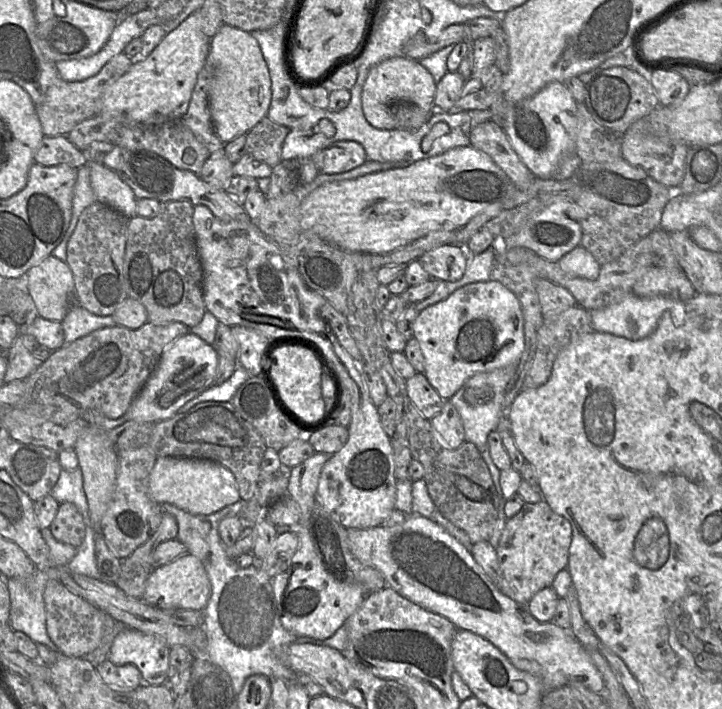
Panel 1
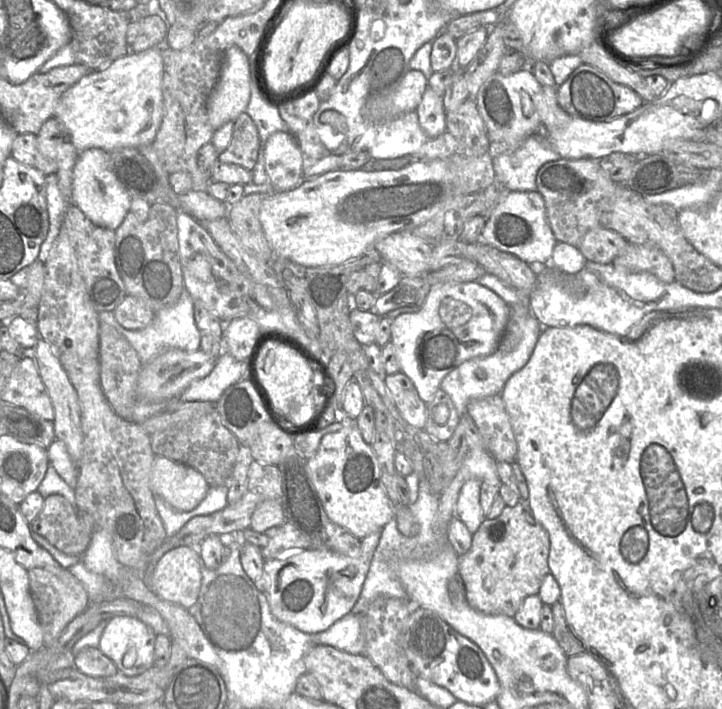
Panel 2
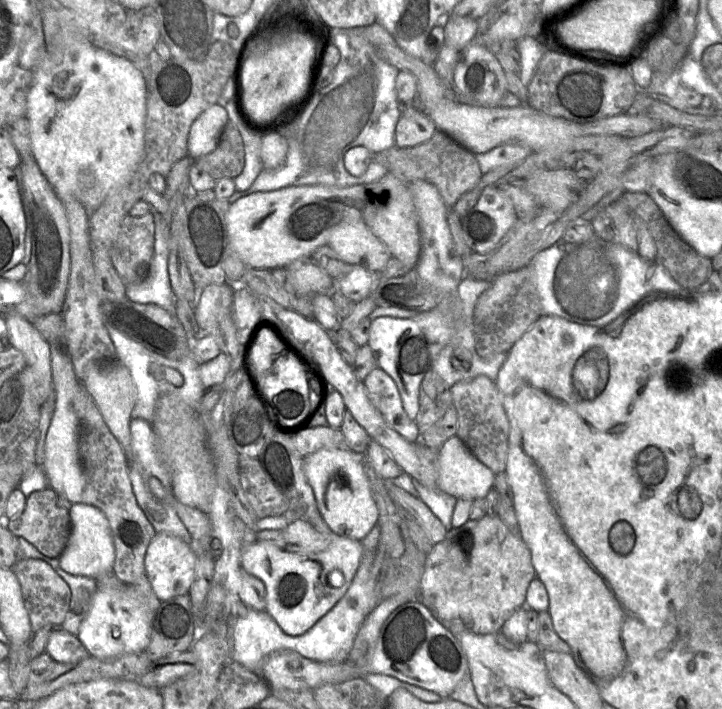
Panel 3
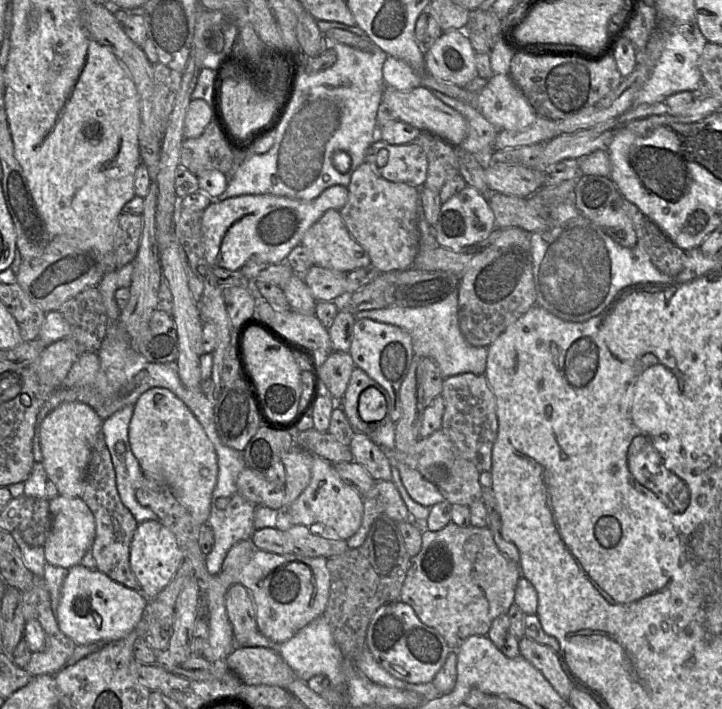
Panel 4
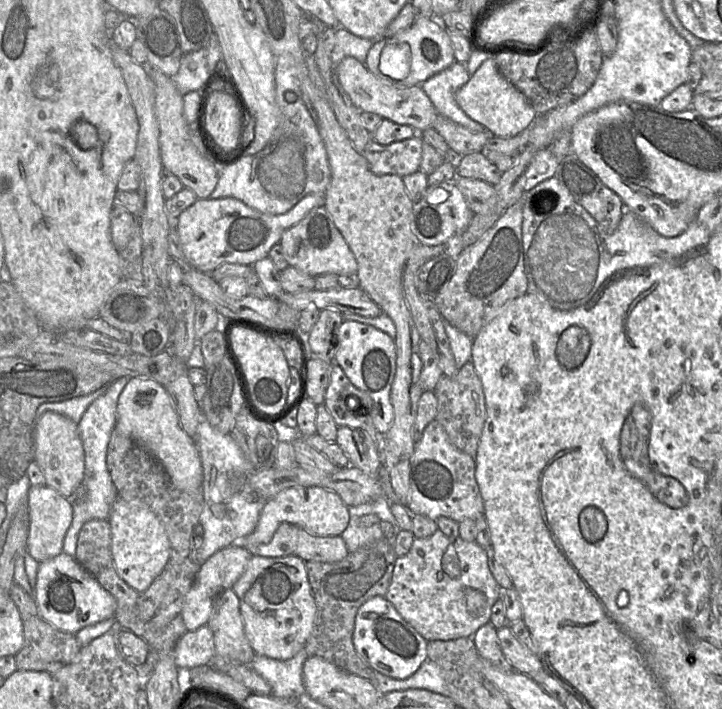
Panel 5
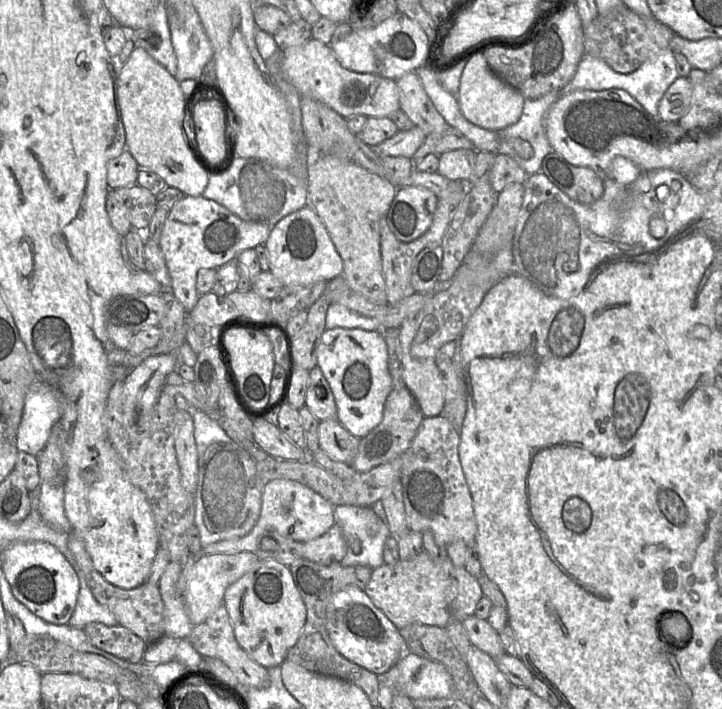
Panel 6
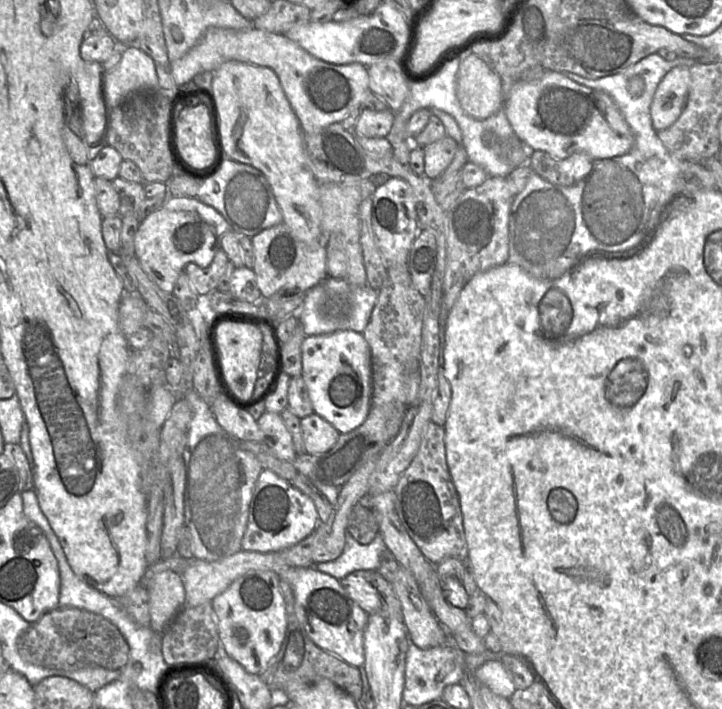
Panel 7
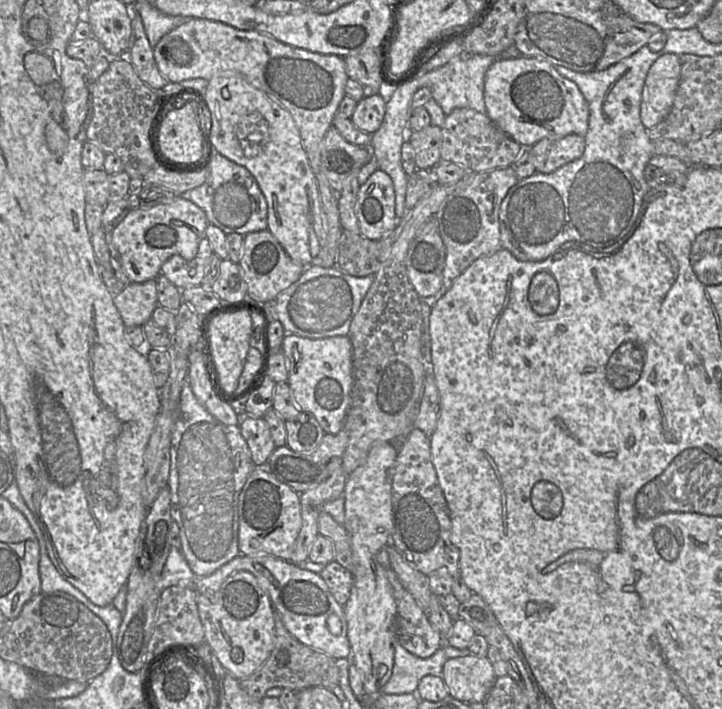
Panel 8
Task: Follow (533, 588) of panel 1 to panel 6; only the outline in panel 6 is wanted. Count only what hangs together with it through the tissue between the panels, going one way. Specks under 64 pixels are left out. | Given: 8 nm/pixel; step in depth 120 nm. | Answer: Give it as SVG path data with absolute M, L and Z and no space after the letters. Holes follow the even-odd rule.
M425 550L409 560L399 560L395 565L383 563L373 569L371 578L363 590L374 605L400 630L413 624L444 627L451 621L462 622L474 615L479 600L484 596L479 580L465 566L456 566L446 557L433 558Z

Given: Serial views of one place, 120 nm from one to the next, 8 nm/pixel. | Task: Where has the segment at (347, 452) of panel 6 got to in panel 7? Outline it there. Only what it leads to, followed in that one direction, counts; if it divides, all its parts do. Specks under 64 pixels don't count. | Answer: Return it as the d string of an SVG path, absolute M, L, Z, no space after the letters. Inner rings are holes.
M315 413L301 419L301 430L305 452L313 455L328 452L341 435L332 424Z

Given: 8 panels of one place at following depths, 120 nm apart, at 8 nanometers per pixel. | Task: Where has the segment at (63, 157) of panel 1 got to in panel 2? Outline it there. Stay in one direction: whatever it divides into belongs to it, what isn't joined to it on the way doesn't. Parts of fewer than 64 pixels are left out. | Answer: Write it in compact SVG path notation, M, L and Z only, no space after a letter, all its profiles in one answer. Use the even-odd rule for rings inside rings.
M17 134L12 144L10 157L46 175L55 175L57 172L56 163L39 150L37 137L34 134Z

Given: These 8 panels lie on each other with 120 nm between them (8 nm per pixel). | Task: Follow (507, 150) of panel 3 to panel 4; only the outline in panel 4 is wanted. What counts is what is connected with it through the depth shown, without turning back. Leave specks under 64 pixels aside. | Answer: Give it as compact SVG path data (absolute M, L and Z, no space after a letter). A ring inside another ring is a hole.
M433 91L433 94L465 118L468 130L462 147L474 154L481 166L486 167L491 164L491 155L495 151L494 141L500 129L493 124L490 125L489 121L478 110L464 102L452 98L445 93Z

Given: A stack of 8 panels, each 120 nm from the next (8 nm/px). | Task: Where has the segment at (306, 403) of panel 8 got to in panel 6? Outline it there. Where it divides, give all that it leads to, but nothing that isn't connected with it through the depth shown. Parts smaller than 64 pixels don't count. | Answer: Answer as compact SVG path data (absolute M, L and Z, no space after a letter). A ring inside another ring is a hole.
M359 328L325 330L317 347L317 367L329 383L336 403L336 419L351 434L362 438L383 419L385 401L392 389L388 348L381 331Z

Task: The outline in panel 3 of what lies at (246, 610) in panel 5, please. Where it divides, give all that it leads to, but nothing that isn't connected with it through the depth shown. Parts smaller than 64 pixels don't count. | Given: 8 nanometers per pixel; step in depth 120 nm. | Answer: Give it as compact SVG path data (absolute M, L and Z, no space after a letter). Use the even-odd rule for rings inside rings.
M324 534L330 537L329 547L312 554L286 552L259 541L242 546L241 568L264 583L265 611L287 635L303 635L326 615L346 594L360 566L364 554L361 541Z

